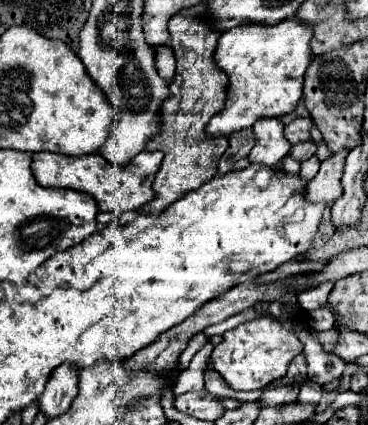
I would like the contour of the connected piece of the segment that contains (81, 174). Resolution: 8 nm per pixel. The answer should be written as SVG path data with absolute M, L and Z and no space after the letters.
M50 151L32 153L32 173L40 185L84 191L96 199L100 211L114 211L114 213L136 211L154 197L152 181L160 163L162 163L160 151L142 151L134 159L130 159L128 165L124 167L112 165L100 153L88 153L82 157L70 157Z

